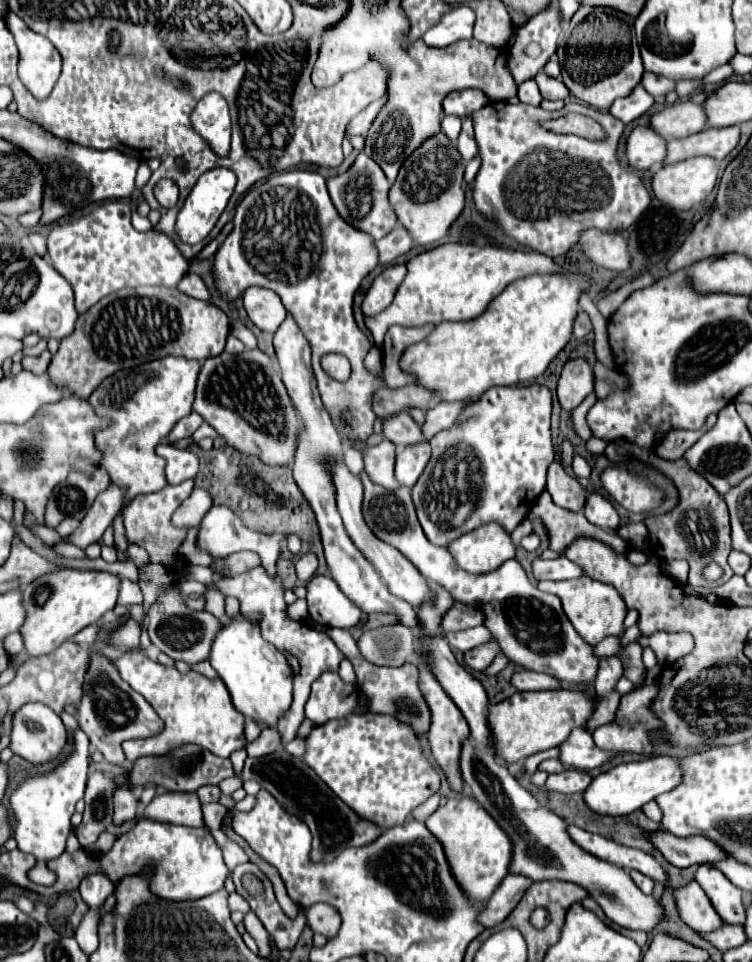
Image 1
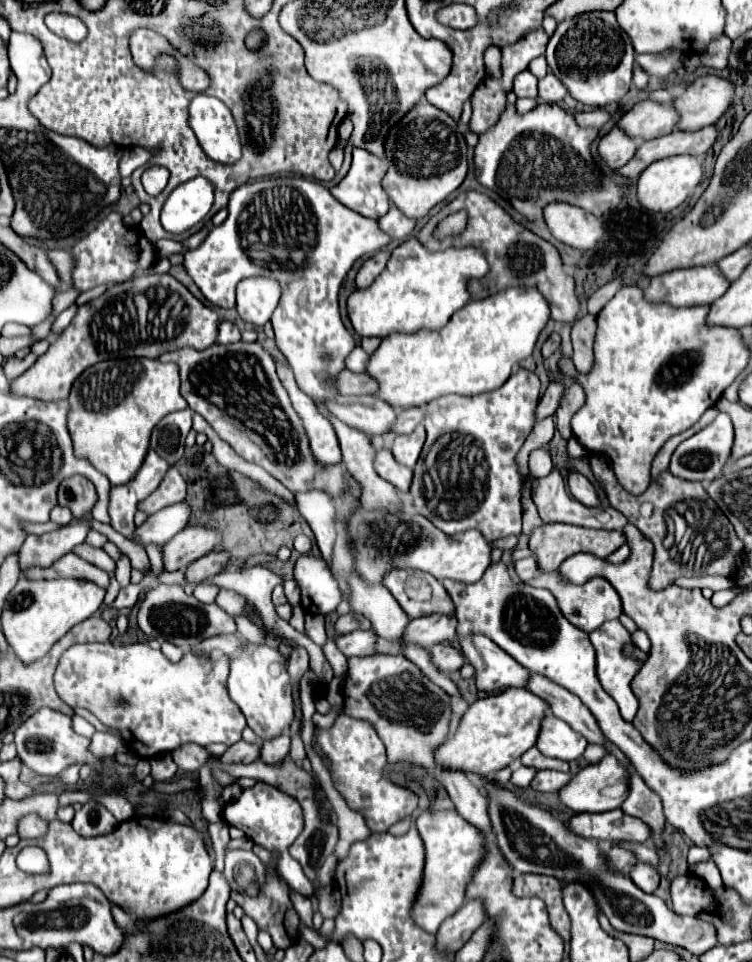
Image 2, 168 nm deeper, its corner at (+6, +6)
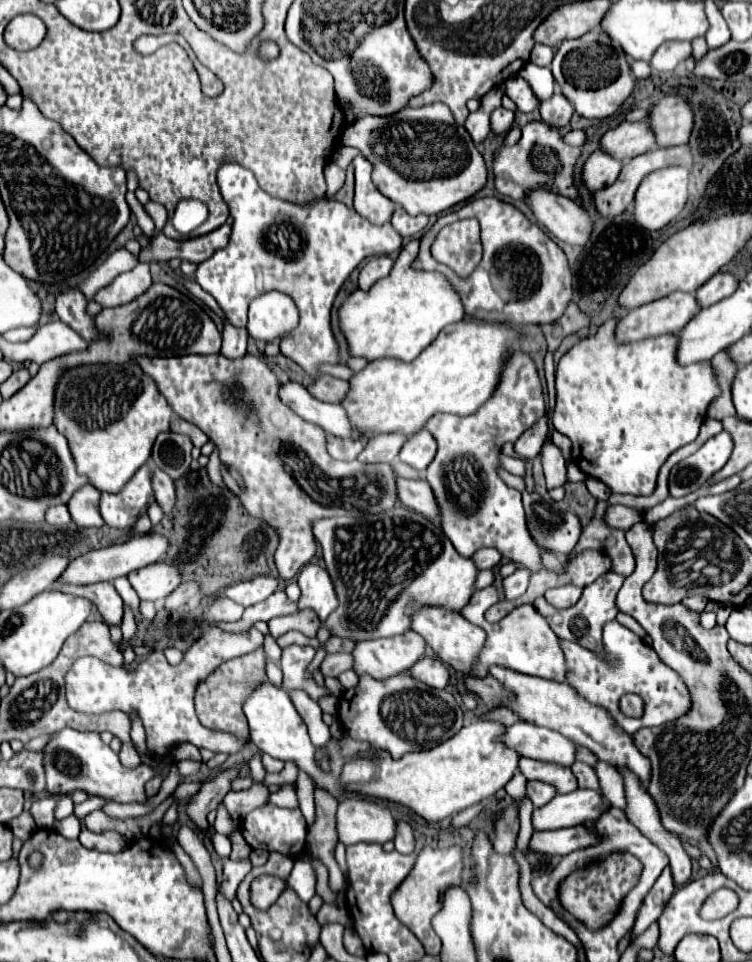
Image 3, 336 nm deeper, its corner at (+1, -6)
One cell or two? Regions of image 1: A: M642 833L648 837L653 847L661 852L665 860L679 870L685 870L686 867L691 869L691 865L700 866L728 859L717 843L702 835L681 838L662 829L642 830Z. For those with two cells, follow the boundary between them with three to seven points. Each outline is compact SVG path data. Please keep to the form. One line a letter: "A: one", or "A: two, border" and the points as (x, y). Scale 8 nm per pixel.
A: one

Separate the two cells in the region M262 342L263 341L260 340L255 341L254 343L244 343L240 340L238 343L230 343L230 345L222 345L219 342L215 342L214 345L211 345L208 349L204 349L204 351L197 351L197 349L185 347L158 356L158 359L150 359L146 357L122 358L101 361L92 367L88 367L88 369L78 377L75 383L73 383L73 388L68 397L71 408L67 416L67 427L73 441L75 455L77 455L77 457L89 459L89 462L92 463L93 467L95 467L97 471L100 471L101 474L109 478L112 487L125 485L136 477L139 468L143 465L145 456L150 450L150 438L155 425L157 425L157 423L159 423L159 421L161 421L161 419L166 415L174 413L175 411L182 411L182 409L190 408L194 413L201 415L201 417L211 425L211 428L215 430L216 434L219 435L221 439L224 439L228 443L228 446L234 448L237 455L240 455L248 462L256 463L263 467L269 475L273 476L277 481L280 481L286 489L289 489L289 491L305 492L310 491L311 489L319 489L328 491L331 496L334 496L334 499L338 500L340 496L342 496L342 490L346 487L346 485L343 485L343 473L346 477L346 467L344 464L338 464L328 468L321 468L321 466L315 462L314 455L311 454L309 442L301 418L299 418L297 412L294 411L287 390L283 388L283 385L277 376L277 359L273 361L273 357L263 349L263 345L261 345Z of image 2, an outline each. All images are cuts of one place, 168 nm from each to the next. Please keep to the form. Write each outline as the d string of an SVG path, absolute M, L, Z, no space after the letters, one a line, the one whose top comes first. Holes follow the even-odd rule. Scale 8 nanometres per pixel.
M240 340L230 345L215 342L204 351L185 347L158 358L162 362L177 363L180 393L188 408L201 415L237 455L263 467L291 492L319 489L328 491L338 500L346 487L343 485L346 467L338 464L321 468L315 462L301 418L294 411L287 390L277 376L277 359L273 361L263 349L262 342L244 343Z
M146 357L101 361L88 367L73 383L68 401L71 408L67 416L67 427L75 455L89 459L97 471L109 478L112 487L125 485L136 477L150 450L150 438L155 425L166 415L188 408L187 401L180 393L177 363Z

